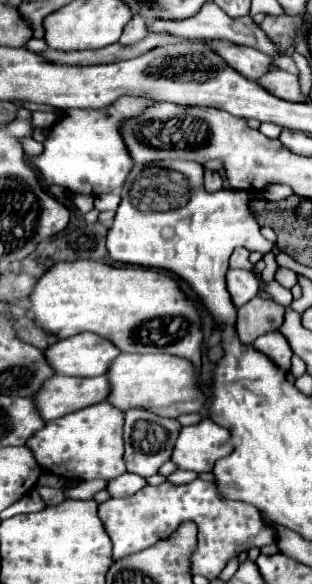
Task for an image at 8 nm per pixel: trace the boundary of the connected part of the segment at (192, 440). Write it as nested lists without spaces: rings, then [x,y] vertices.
[[[205,417],[199,425],[181,429],[171,461],[175,461],[179,469],[189,469],[197,473],[213,471],[217,459],[227,457],[235,447],[237,439],[231,437],[225,427]]]

